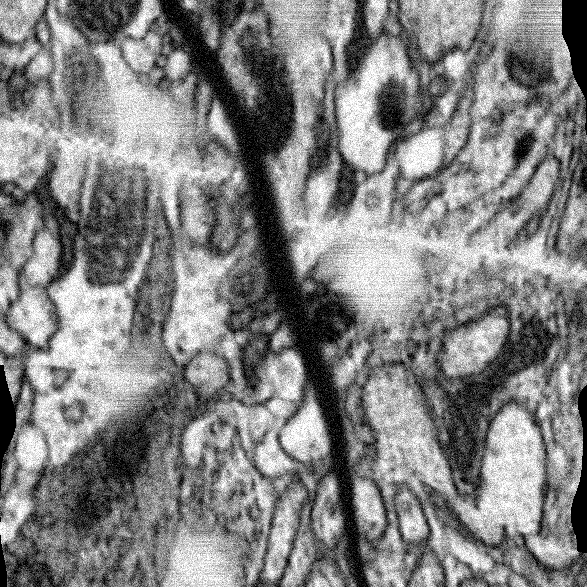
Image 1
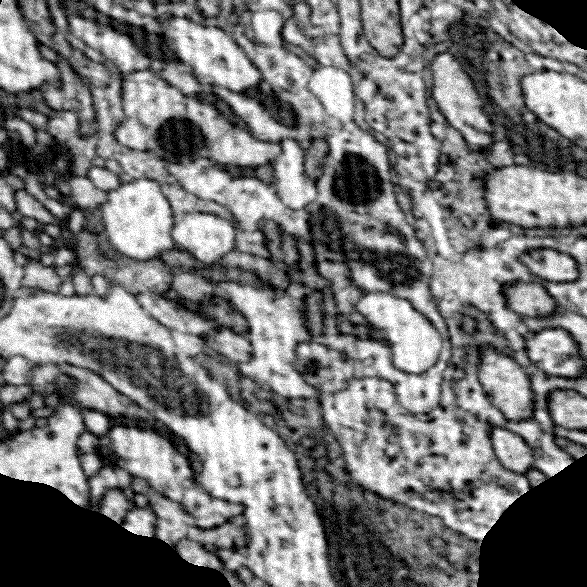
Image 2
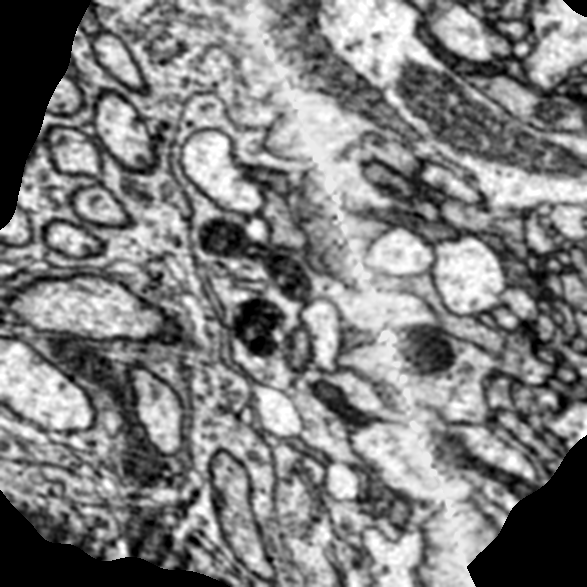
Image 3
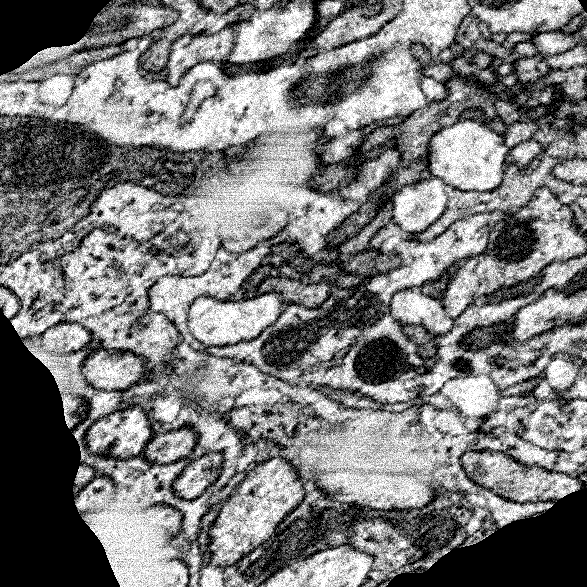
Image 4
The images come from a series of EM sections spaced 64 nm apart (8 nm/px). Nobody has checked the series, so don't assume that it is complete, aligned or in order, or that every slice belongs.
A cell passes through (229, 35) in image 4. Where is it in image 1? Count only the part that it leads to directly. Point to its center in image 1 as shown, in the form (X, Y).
(33, 314)

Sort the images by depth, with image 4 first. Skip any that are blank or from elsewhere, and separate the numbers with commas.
4, 2, 3, 1

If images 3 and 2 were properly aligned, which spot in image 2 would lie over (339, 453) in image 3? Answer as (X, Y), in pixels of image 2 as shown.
(269, 57)

